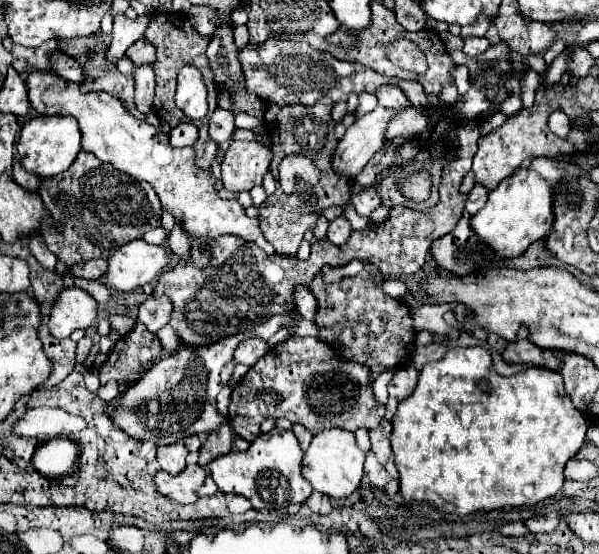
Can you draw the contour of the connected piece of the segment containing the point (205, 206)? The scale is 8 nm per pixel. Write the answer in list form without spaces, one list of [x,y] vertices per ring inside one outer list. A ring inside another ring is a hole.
[[[51,71],[29,73],[25,85],[29,91],[29,103],[39,115],[73,115],[79,121],[83,151],[97,155],[103,163],[111,163],[117,171],[147,181],[159,195],[163,207],[169,209],[177,221],[183,221],[189,237],[217,239],[221,235],[237,235],[245,241],[257,243],[267,255],[275,253],[273,245],[265,241],[257,217],[249,219],[237,199],[219,199],[211,171],[203,171],[195,165],[193,147],[173,149],[167,133],[155,129],[143,119],[135,119],[113,95],[97,91],[83,93],[79,83],[67,81]]]

